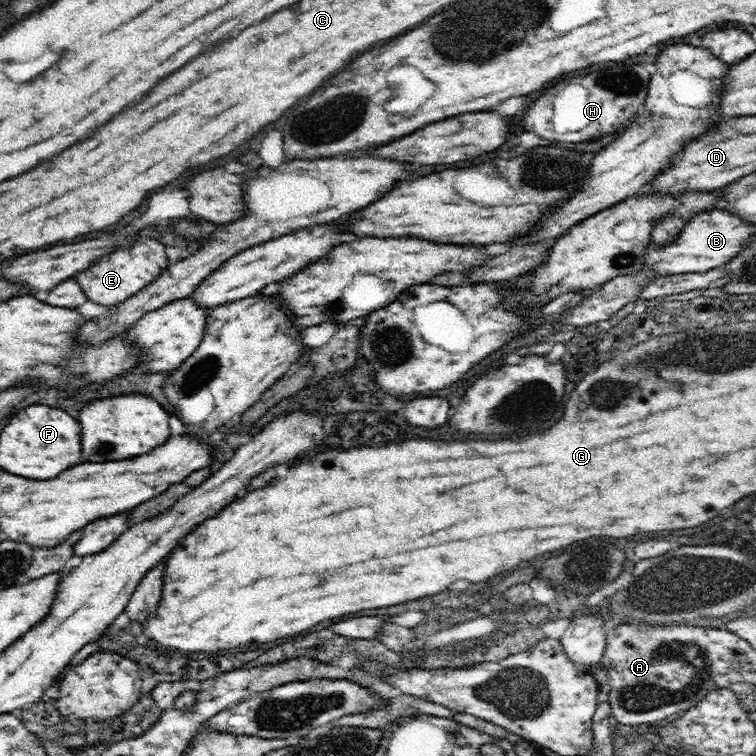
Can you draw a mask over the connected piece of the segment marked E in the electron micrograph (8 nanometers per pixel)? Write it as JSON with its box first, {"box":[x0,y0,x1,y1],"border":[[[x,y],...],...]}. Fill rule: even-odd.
{"box":[74,236,168,306],"border":[[[140,236],[136,244],[132,244],[130,248],[118,248],[116,252],[110,252],[110,256],[100,258],[96,264],[92,264],[92,268],[78,272],[78,276],[74,278],[80,282],[82,290],[92,302],[104,306],[116,306],[118,302],[124,302],[126,298],[147,287],[152,280],[160,276],[161,272],[164,272],[165,268],[168,268],[168,256],[164,250],[166,246],[162,242],[148,236]]]}

